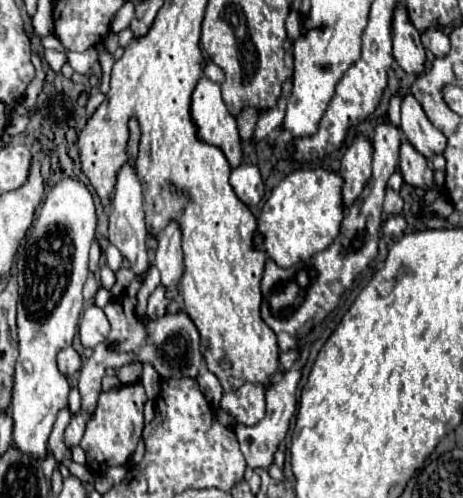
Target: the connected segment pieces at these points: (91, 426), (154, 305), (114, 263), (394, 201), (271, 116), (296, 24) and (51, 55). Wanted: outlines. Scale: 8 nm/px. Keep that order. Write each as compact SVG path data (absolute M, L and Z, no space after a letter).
M130 384L108 392L100 392L96 408L92 412L92 418L86 422L86 430L80 442L80 448L86 452L86 466L92 474L104 476L108 468L124 466L130 460L144 428L144 402L146 394L142 384Z
M158 286L158 288L150 294L150 298L148 298L148 310L146 310L146 312L148 312L148 316L152 316L152 318L162 316L162 314L166 314L168 304L170 304L170 298L168 298L166 286Z
M110 244L110 246L106 248L106 260L108 260L108 266L110 266L112 270L118 270L120 264L122 264L122 254L120 254L120 250Z
M388 188L388 190L386 190L386 198L384 198L384 212L386 212L388 216L400 214L400 212L402 212L402 206L404 206L404 202L402 202L400 194L394 192L392 188Z
M290 80L282 86L282 98L278 100L276 108L264 112L260 118L258 118L258 124L254 128L254 136L252 136L252 144L258 144L260 140L264 138L270 138L276 128L282 124L282 118L284 118L284 110L286 110L286 98L290 96Z
M290 12L288 20L286 20L286 32L288 32L288 36L290 36L292 40L298 38L298 34L300 34L300 14Z
M46 50L44 60L48 62L48 66L50 66L54 72L60 72L62 64L66 62L66 56L64 56L64 54L60 54L60 52L56 52L56 50Z

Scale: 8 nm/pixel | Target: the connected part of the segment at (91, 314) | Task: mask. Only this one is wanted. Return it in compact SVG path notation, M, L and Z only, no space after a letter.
M90 306L84 310L80 324L78 324L78 334L80 334L80 342L84 348L96 348L100 342L106 340L110 332L110 324L108 318L104 316L102 308L98 306Z

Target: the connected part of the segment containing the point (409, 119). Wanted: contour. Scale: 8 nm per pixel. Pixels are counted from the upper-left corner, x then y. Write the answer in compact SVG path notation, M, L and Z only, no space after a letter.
M406 94L402 100L400 128L410 144L426 158L442 154L446 148L446 136L428 120L422 104L412 94Z

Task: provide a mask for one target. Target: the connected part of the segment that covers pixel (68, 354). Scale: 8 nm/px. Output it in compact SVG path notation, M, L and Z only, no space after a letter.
M72 346L62 348L62 350L58 352L58 356L56 356L56 366L58 366L58 370L60 370L64 376L72 376L72 374L78 372L78 368L80 368L80 356L78 356L78 352L76 352Z

